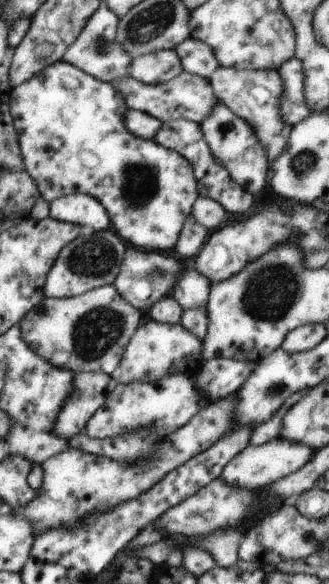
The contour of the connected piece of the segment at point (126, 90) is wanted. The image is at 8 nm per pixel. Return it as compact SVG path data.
M180 74L176 80L170 80L166 84L158 84L158 86L148 86L144 82L134 80L134 78L116 80L110 84L116 88L116 92L120 92L124 96L130 110L150 114L150 116L158 118L162 124L176 122L176 120L188 120L188 122L200 124L202 120L212 116L212 112L216 112L216 106L220 104L208 78L192 76L192 74Z

